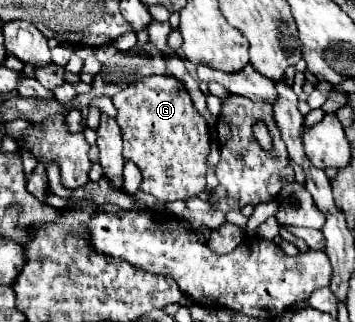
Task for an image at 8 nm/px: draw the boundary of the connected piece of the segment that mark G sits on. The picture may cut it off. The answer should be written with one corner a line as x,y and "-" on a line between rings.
169,75
141,79
117,93
113,105
117,107
117,123
123,133
123,157
133,161
143,175
141,191
161,201
177,201
195,197
205,189
205,157
209,155
207,123
179,79

